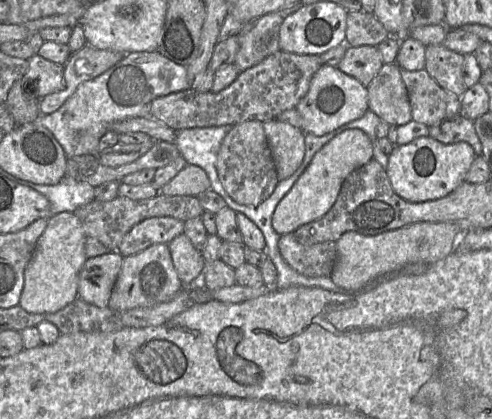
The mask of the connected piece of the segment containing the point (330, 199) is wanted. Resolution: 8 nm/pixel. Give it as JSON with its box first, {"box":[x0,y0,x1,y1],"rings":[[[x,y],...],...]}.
{"box":[272,129,373,234],"rings":[[[349,129],[326,143],[313,157],[291,190],[277,204],[272,226],[280,234],[294,233],[300,226],[323,217],[335,203],[348,175],[373,159],[369,137],[360,129]]]}

